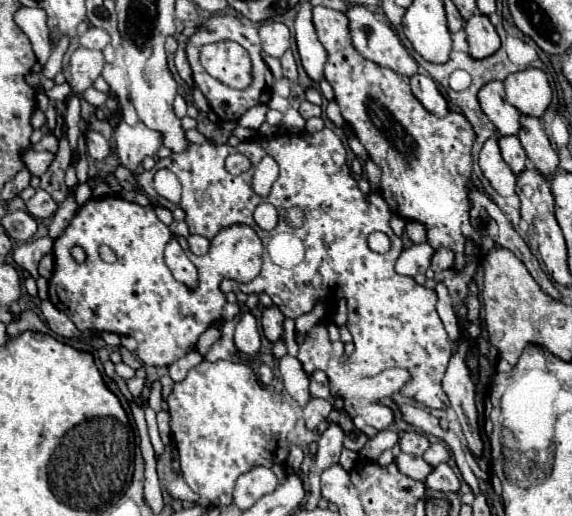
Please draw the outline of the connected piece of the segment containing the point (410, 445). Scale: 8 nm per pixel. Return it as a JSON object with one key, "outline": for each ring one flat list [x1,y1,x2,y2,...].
{"outline":[[406,432,406,434,400,438,400,450,406,452,406,454,422,456,428,446,430,446,430,442,428,442,426,434,422,434,422,432]]}

